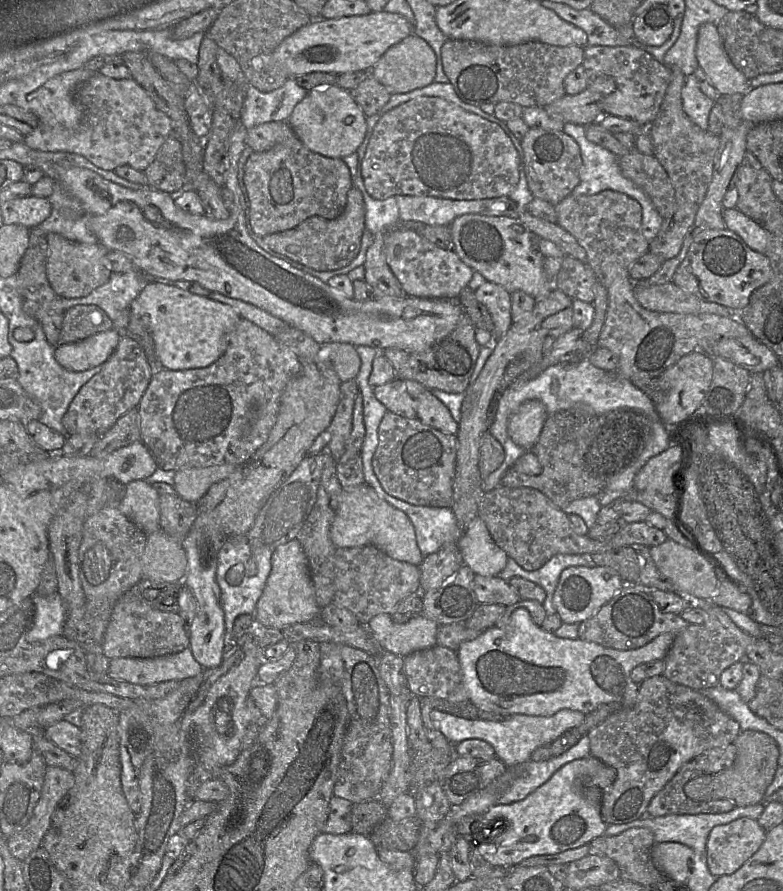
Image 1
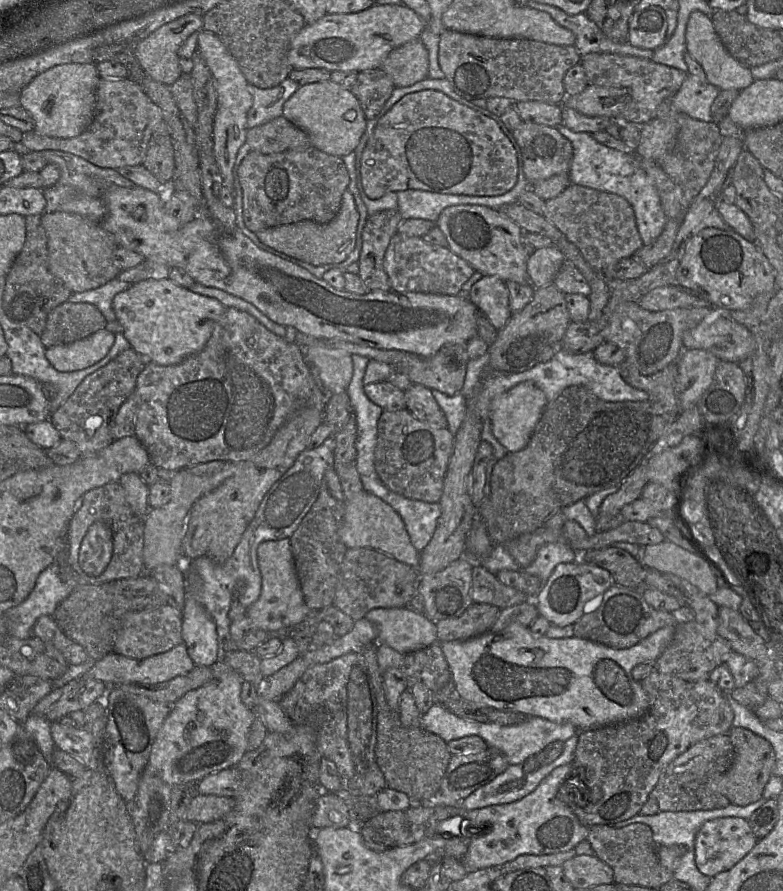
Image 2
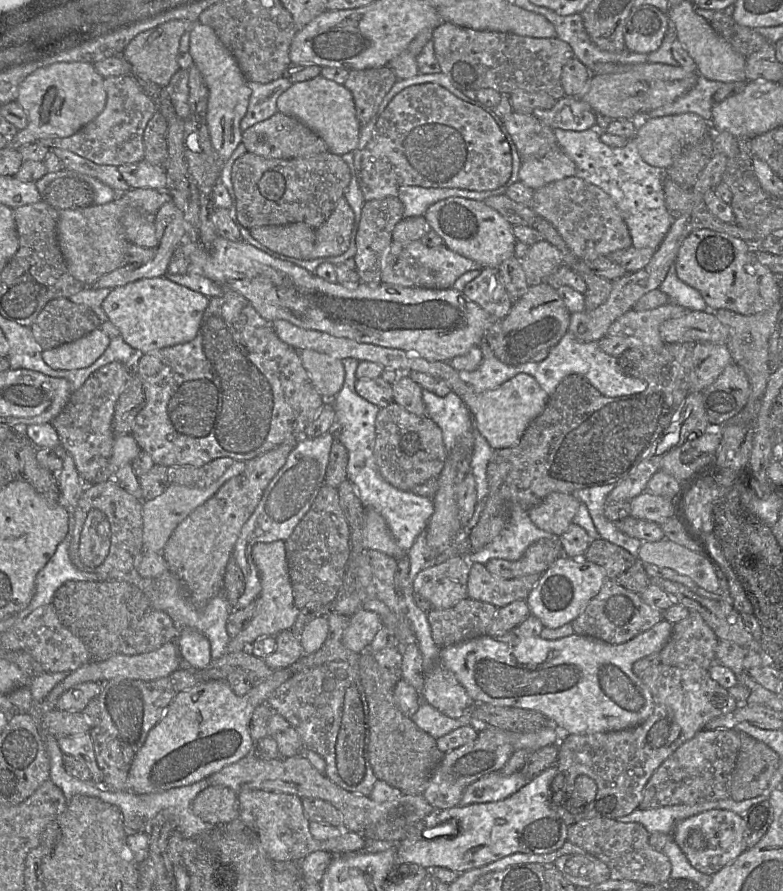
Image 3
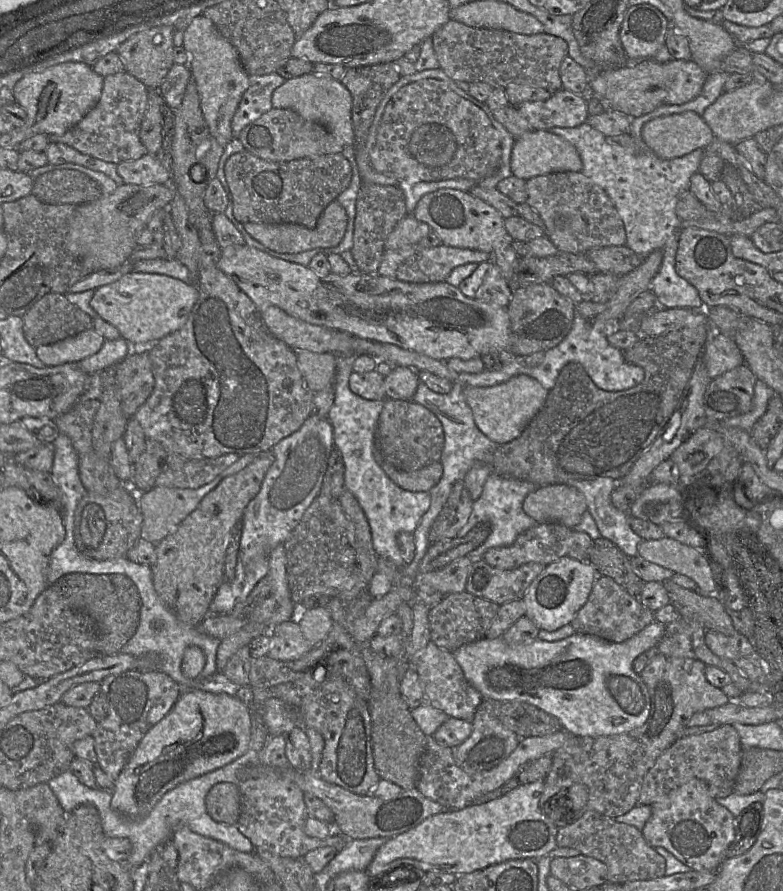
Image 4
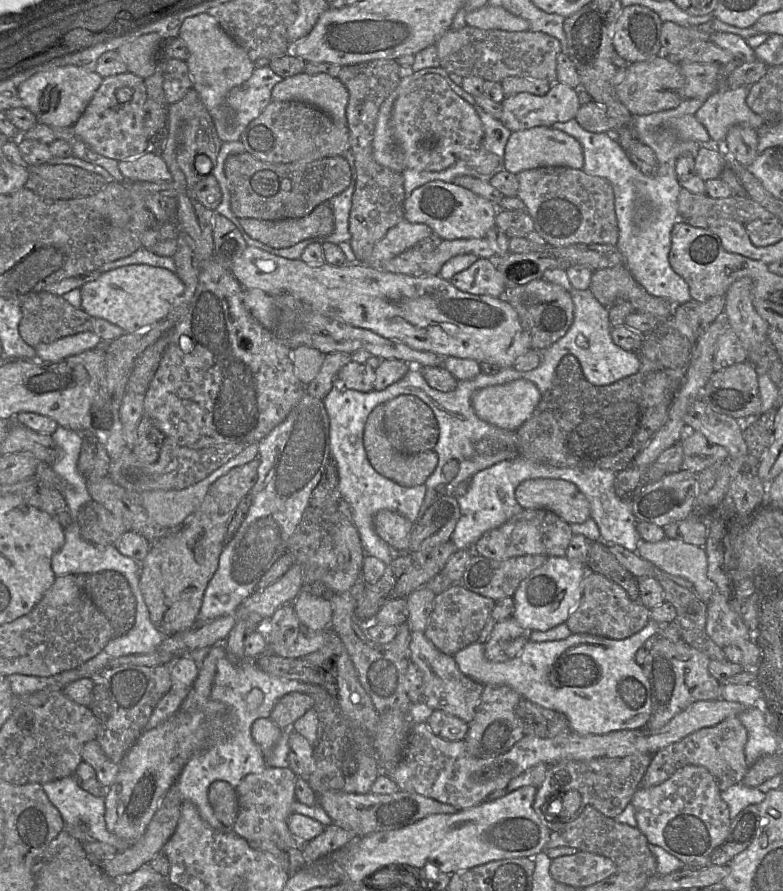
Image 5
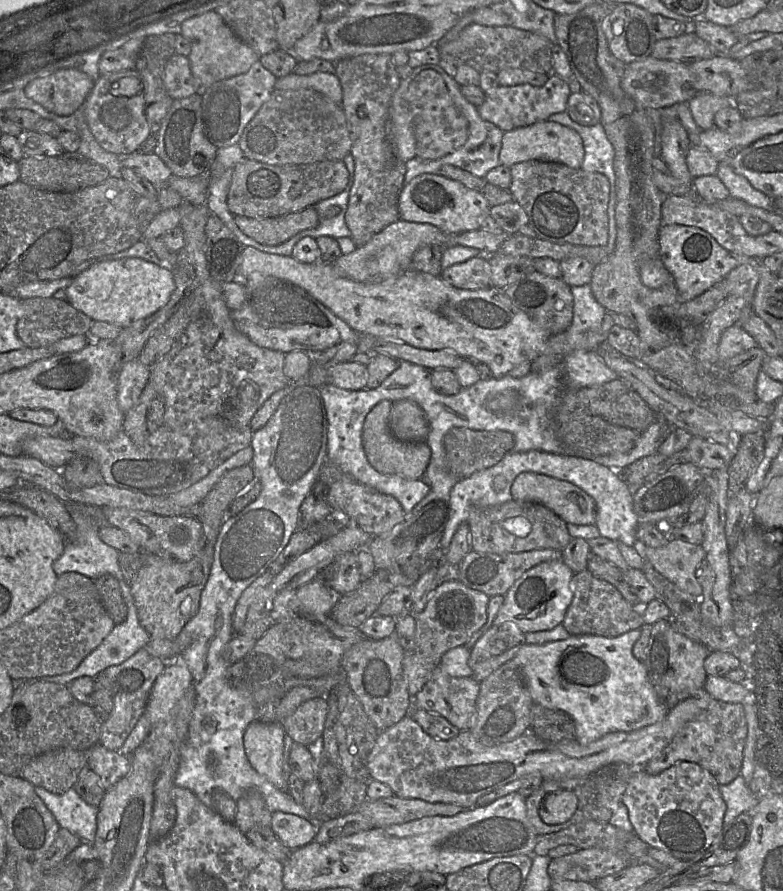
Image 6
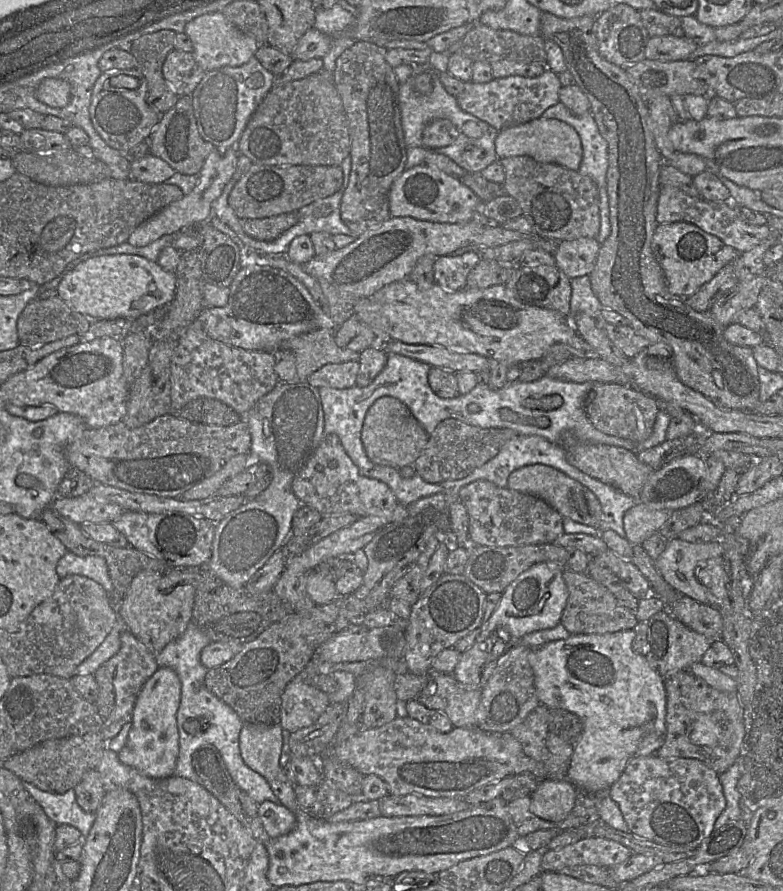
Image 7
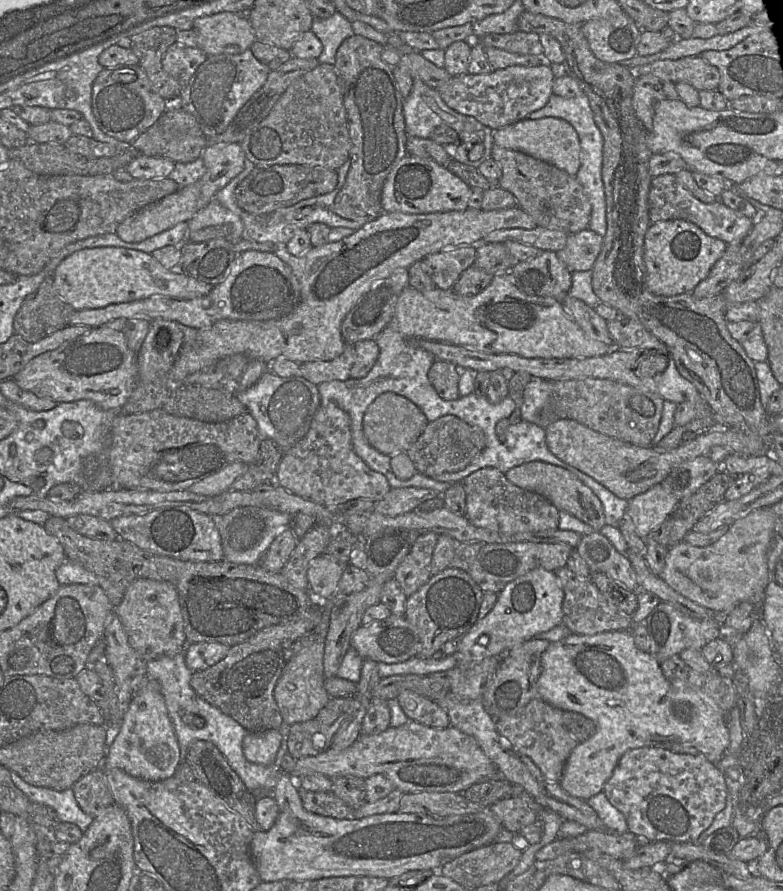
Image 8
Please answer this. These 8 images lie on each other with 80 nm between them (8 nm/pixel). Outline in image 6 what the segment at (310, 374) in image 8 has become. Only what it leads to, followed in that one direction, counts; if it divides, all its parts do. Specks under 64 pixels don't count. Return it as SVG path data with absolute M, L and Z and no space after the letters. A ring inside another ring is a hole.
M346 361L327 370L325 385L334 385L346 390L361 390L366 388L367 379L367 365Z

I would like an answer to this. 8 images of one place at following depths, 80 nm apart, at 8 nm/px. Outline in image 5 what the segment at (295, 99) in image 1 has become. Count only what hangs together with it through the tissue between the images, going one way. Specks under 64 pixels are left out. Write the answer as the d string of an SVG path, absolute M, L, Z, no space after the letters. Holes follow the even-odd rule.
M268 66L256 67L248 80L229 91L224 102L211 115L217 135L223 143L240 140L247 125L270 104L272 90L282 80Z

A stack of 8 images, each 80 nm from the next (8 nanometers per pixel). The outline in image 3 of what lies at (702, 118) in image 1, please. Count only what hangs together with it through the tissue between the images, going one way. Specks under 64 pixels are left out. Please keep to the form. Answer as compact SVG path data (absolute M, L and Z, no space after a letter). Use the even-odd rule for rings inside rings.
M699 75L696 85L670 104L648 111L633 119L636 130L648 119L667 115L694 113L710 122L712 118L713 96L721 88L722 82L709 80Z

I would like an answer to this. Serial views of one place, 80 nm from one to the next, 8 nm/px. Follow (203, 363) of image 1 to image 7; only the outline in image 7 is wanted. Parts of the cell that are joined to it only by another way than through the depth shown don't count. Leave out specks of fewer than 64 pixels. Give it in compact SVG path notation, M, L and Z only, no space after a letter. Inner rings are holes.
M112 254L91 256L65 272L57 286L58 296L73 310L84 314L91 320L116 318L136 319L155 309L165 309L173 300L176 292L174 272L163 269L158 262L135 254Z

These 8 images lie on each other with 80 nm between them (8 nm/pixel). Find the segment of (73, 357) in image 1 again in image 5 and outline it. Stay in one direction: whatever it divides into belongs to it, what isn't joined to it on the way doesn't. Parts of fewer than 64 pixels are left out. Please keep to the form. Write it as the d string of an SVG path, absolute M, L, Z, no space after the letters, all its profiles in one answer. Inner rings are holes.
M86 331L60 338L49 344L39 344L35 349L37 361L55 363L101 345L102 340L97 334Z

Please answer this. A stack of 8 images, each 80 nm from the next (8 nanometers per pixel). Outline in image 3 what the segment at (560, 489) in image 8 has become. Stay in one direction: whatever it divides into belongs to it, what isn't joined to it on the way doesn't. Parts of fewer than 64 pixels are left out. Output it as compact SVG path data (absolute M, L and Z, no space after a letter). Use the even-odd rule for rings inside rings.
M554 492L528 511L531 521L551 534L561 536L570 525L581 505L574 494Z

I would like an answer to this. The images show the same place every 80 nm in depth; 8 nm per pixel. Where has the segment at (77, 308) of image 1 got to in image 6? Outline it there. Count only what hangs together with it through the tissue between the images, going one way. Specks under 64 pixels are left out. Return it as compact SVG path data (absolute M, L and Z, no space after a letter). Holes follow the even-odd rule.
M35 297L23 299L22 306L23 314L17 323L17 335L26 347L49 347L63 338L89 334L92 319L71 306L67 300Z

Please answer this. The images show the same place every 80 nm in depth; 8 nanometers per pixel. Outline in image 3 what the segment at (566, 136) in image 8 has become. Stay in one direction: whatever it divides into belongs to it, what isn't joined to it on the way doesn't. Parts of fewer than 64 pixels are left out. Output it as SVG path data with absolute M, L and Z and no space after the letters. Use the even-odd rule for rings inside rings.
M558 147L542 158L522 159L519 179L532 190L576 175L575 163Z

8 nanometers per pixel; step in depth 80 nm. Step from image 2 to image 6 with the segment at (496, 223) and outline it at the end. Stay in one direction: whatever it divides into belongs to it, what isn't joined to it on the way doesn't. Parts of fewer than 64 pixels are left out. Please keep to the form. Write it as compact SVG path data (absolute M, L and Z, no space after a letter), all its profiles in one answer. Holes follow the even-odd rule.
M441 174L416 176L404 185L399 198L400 219L429 223L450 235L480 229L484 218L489 215L489 209L490 205L481 192Z

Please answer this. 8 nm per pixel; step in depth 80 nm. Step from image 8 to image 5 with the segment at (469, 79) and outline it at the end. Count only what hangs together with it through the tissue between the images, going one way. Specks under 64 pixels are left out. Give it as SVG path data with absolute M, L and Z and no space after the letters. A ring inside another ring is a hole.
M559 81L553 83L549 92L543 96L533 95L527 92L506 96L501 102L501 123L512 132L527 130L538 126L551 127L556 122L567 122L575 119L581 106L575 89Z

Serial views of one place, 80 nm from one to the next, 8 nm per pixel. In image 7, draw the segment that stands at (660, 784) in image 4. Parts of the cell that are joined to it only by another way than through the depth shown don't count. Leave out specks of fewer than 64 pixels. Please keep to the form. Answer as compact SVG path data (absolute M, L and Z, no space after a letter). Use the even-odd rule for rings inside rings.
M689 670L679 671L665 678L667 694L666 734L664 743L655 755L661 758L697 759L718 775L729 769L738 759L745 738L744 708L737 692L722 692L709 686ZM701 713L715 716L721 727L721 738L714 746L698 746L690 741L694 721Z

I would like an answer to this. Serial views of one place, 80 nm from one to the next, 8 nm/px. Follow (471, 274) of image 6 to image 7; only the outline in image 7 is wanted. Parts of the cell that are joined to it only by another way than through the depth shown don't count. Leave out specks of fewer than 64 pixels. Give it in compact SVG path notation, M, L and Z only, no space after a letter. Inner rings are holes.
M475 251L462 255L439 256L434 264L435 281L451 292L463 290L466 287L468 274L481 260Z

